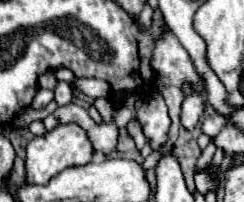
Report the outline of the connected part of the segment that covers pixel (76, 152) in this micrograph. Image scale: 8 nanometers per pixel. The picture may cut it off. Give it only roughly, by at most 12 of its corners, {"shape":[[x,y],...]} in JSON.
{"shape":[[59,124],[27,144],[27,182],[89,164],[93,144],[79,124]]}

